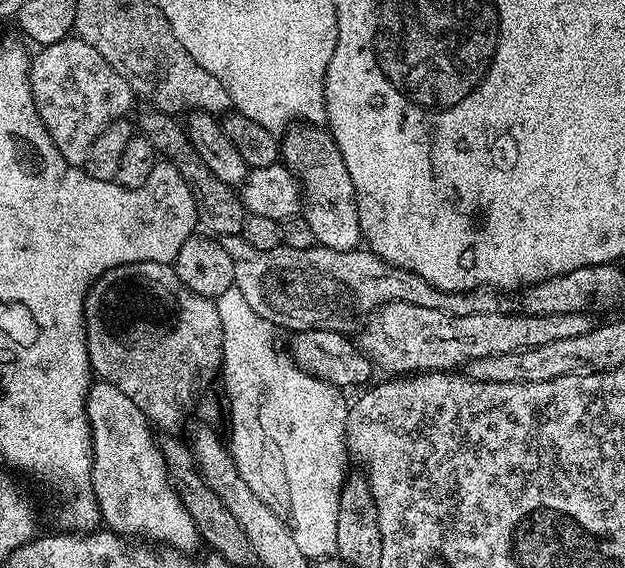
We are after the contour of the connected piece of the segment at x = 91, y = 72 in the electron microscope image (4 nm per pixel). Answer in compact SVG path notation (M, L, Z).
M80 38L61 39L37 53L30 60L30 88L40 121L68 162L85 164L90 146L102 131L113 121L130 115L135 93L128 81Z

